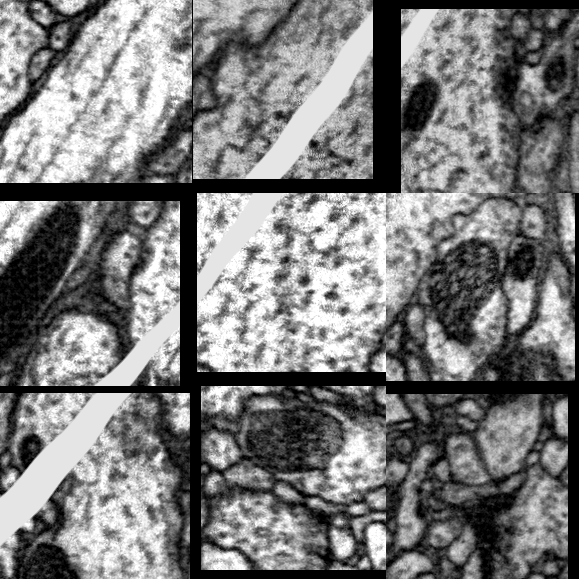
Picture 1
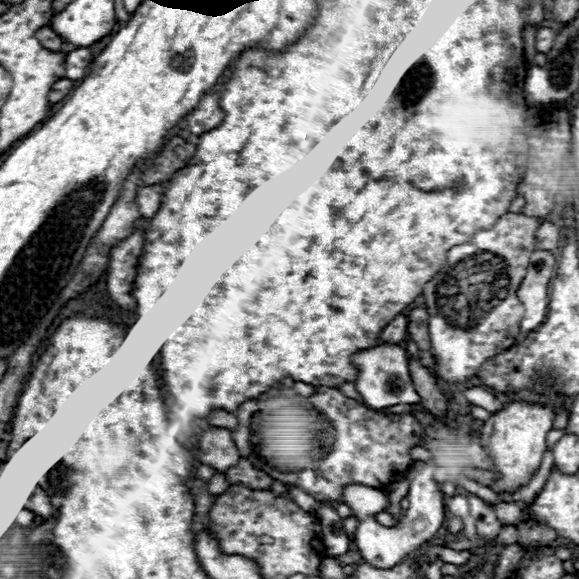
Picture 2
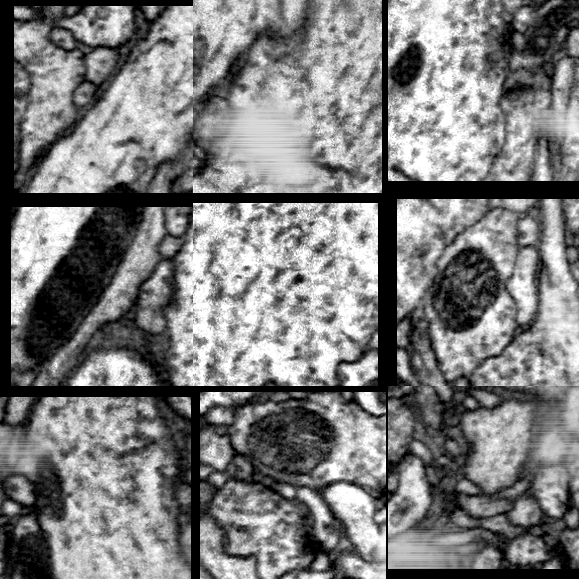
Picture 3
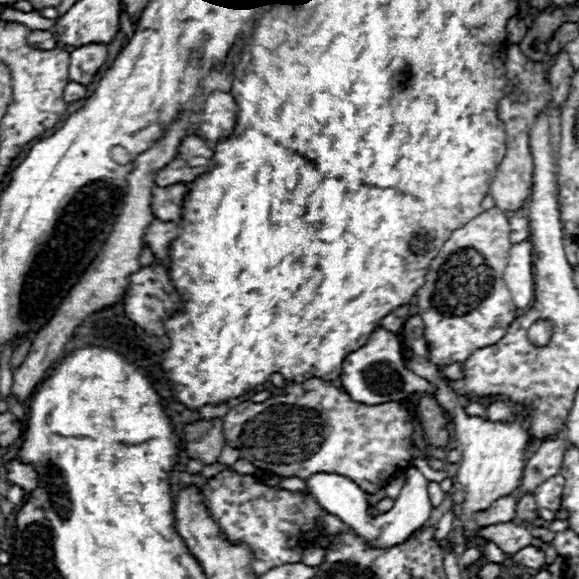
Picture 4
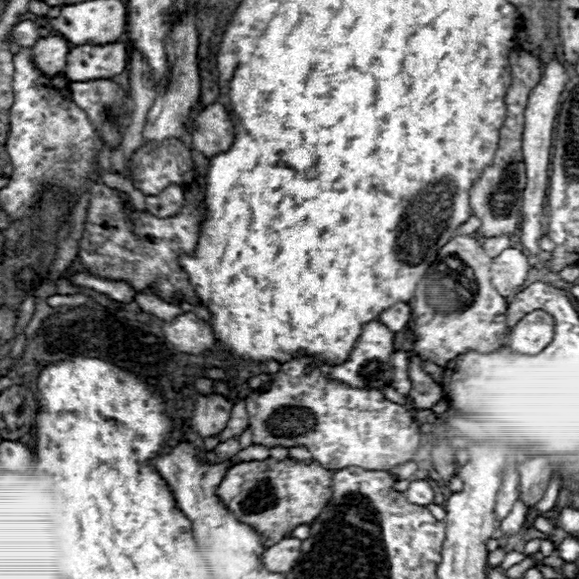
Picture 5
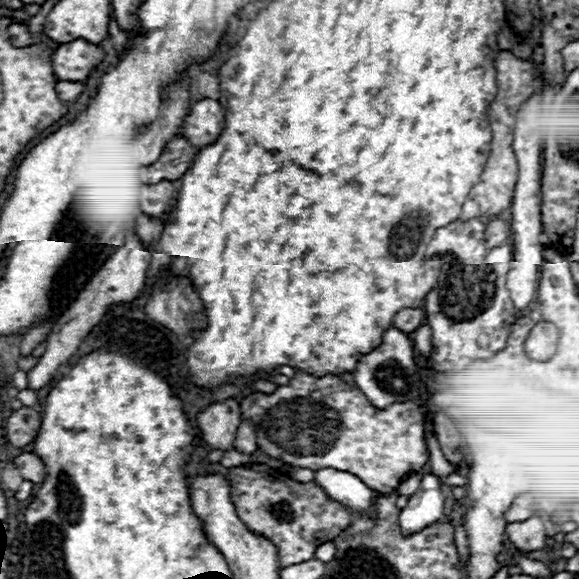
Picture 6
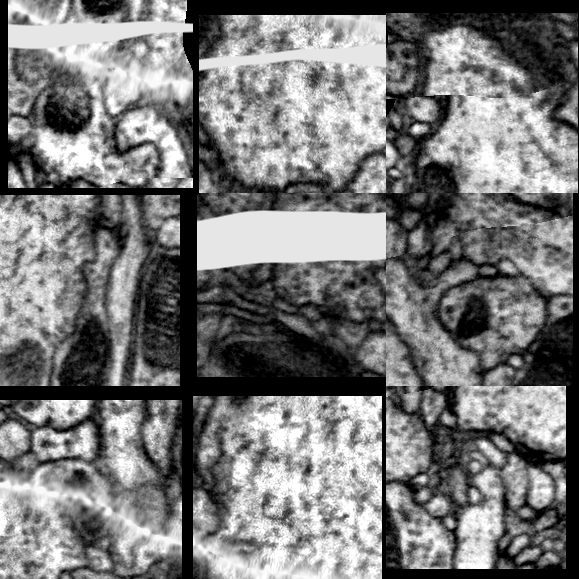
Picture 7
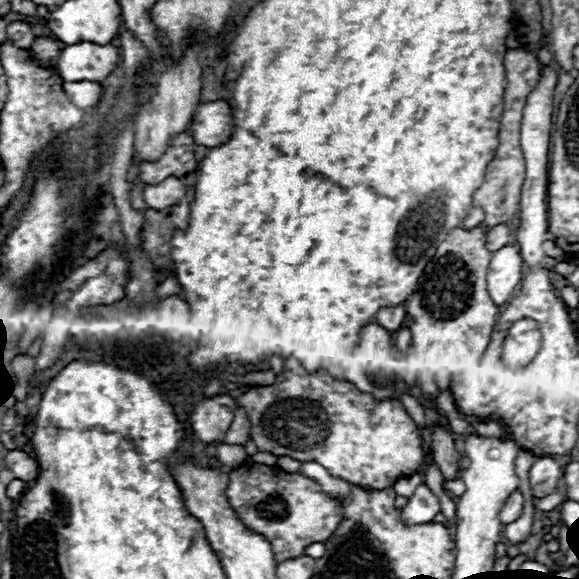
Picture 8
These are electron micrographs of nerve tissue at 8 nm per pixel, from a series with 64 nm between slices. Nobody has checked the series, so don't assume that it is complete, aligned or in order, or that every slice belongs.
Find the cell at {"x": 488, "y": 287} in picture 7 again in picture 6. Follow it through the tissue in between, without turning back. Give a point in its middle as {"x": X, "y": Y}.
{"x": 297, "y": 518}

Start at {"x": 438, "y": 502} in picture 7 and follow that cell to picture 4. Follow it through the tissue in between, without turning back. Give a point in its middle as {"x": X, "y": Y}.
{"x": 412, "y": 509}

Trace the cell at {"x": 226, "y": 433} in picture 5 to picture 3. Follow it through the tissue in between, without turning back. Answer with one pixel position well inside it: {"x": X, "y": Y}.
{"x": 241, "y": 469}

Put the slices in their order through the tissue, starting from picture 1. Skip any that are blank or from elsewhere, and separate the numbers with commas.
1, 2, 3, 4, 6, 8, 5, 7

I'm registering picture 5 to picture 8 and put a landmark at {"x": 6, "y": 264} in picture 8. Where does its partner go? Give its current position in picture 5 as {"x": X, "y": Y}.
{"x": 11, "y": 258}

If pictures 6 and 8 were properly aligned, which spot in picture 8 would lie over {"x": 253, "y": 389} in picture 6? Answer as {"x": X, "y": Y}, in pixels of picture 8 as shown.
{"x": 246, "y": 390}

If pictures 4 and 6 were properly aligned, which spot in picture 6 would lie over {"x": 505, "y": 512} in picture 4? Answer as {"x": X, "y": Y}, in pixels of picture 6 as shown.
{"x": 521, "y": 513}

